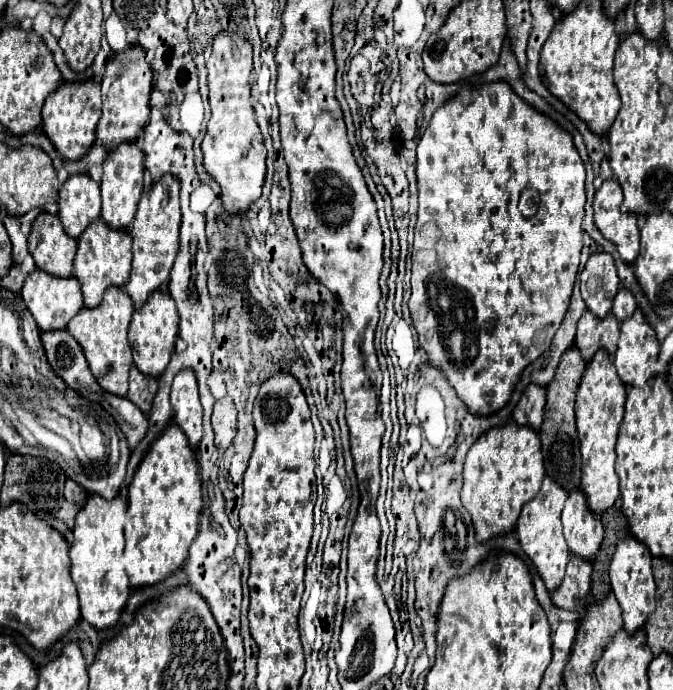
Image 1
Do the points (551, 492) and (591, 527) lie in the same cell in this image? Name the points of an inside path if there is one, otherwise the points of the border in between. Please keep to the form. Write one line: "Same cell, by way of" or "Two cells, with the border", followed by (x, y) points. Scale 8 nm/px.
Two cells, with the border (569, 494), (562, 511), (561, 522), (563, 525), (563, 534), (566, 538), (566, 543), (568, 544), (571, 554)

